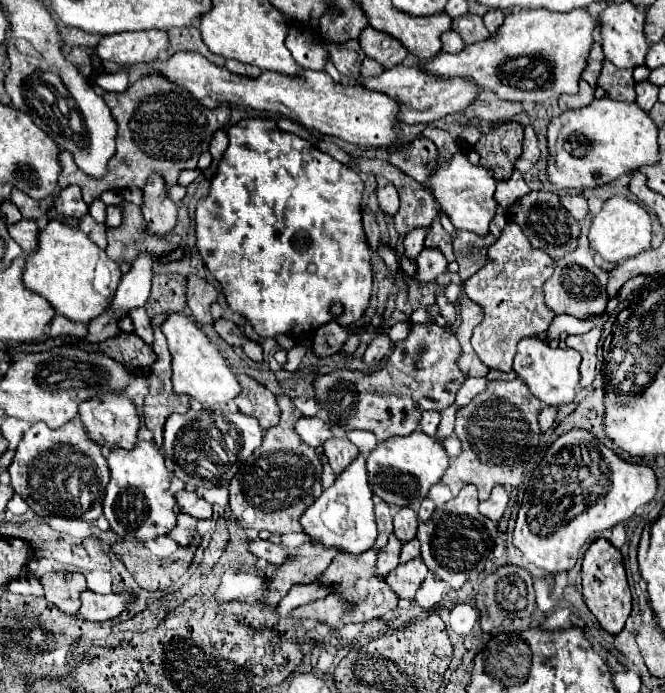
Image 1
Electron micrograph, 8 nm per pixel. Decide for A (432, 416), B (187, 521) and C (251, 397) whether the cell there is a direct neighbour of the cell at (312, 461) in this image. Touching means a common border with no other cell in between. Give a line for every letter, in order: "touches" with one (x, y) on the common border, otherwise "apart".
A: apart
B: apart
C: touches (277, 403)

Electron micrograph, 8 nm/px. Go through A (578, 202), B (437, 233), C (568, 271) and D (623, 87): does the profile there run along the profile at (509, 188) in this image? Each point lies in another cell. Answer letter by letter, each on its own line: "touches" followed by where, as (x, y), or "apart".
A: apart
B: apart
C: apart
D: apart

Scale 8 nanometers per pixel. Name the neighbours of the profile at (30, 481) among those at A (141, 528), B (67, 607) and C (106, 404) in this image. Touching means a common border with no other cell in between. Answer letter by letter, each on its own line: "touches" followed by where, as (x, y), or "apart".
A: touches (107, 484)
B: apart
C: touches (89, 436)

